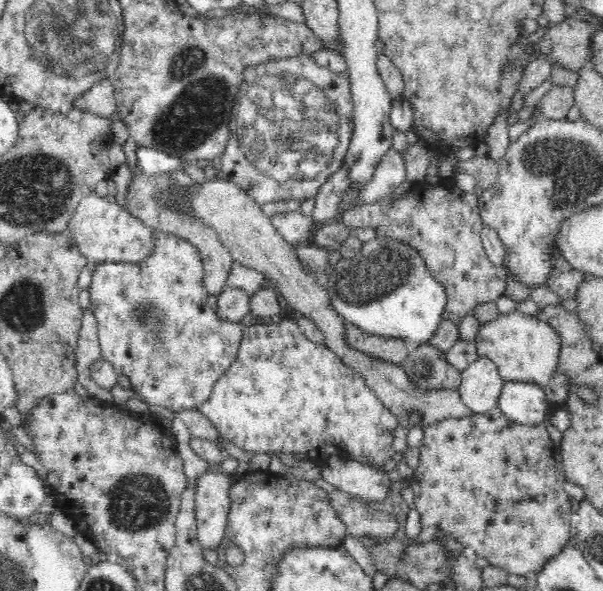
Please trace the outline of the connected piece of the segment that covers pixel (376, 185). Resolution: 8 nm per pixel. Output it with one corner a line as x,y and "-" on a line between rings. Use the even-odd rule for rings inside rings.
391,146
375,164
372,178
367,183
359,184
359,192
354,192
354,184
351,183
352,208
383,202
406,180
404,158
400,152

